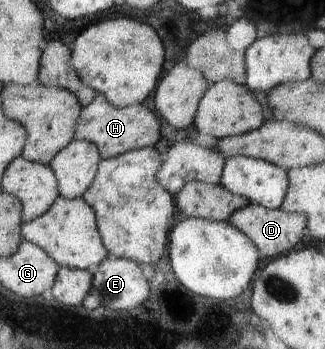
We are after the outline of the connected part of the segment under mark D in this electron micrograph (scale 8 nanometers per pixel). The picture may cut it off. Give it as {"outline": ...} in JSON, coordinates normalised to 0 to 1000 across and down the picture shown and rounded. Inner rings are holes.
{"outline":[[[763,582],[760,590],[723,605],[702,633],[785,699],[803,739],[846,739],[898,719],[945,670],[945,622],[935,613],[871,607],[862,596],[809,596],[785,582]]]}

